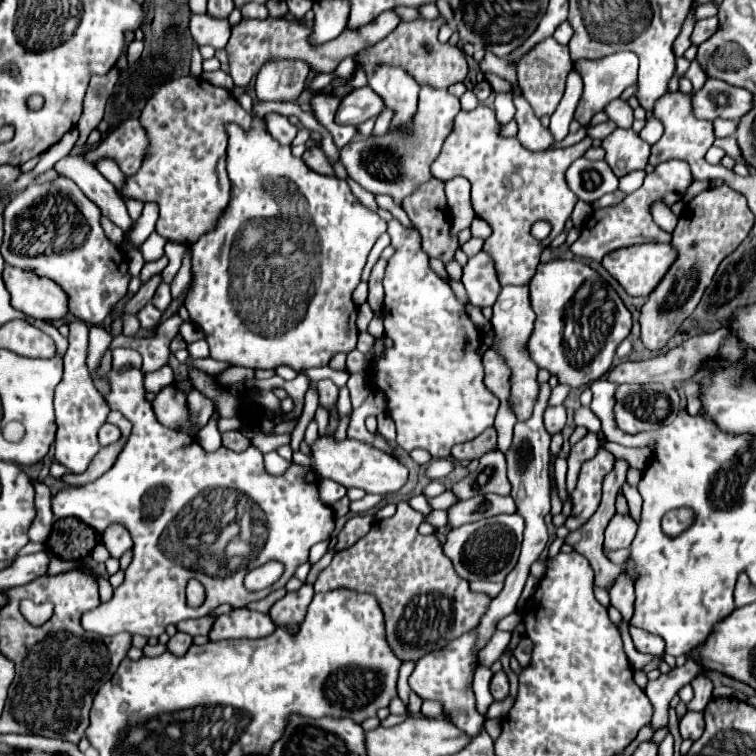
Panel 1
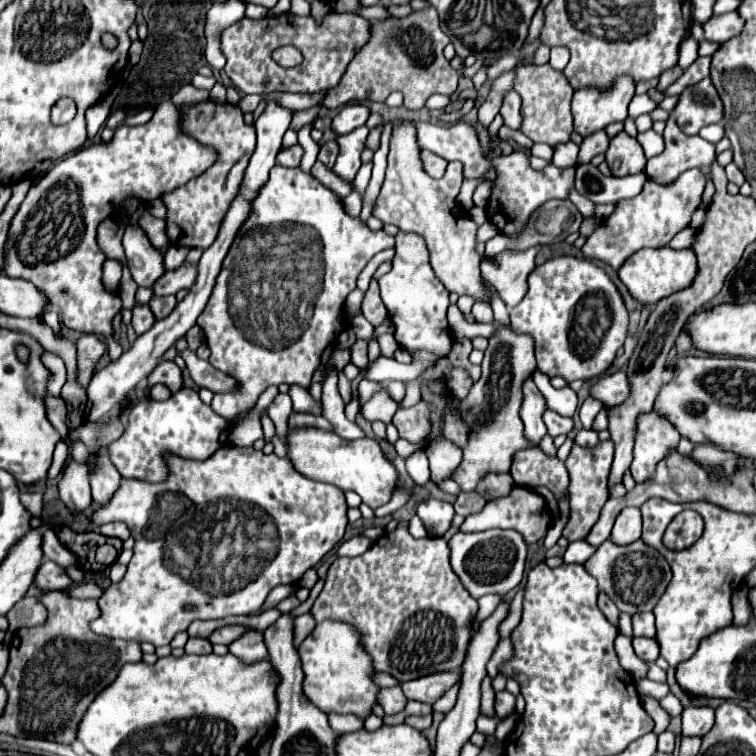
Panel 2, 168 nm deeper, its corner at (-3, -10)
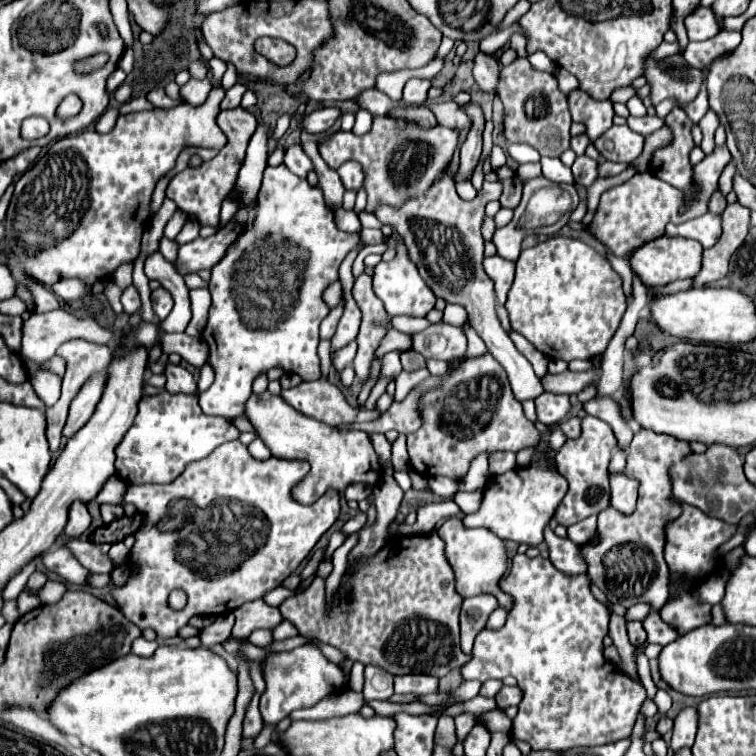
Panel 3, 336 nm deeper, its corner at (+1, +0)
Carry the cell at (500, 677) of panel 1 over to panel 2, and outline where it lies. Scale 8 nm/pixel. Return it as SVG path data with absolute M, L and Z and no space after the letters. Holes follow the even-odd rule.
M509 690L497 692L497 696L495 696L495 714L497 714L499 718L505 718L505 716L509 716L513 710L515 710L515 696L513 696Z

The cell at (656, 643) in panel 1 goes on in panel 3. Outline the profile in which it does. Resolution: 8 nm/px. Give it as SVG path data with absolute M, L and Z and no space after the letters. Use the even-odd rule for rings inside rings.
M627 622L627 632L629 632L629 640L633 646L639 646L647 640L647 634L641 622Z

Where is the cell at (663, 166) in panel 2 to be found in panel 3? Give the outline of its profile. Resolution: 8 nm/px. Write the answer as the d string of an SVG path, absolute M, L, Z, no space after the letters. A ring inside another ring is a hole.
M673 108L667 114L665 124L673 130L673 144L655 152L649 164L649 172L669 182L671 186L679 188L683 196L689 196L691 200L697 194L693 180L693 166L689 162L689 152L695 146L691 138L693 122L685 116L681 108Z

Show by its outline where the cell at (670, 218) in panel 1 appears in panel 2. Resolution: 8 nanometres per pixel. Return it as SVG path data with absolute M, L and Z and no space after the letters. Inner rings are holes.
M683 228L679 234L675 234L675 238L669 242L669 246L671 248L675 248L675 250L681 250L681 248L689 248L691 244L693 244L693 240L695 240L695 236L697 236L697 232L693 230L693 228Z

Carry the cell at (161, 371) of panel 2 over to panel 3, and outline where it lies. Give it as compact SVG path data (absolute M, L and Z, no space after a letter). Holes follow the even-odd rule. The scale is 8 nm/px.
M167 364L165 376L167 376L167 384L165 384L167 392L171 392L171 394L191 394L191 396L199 394L195 378L183 366Z

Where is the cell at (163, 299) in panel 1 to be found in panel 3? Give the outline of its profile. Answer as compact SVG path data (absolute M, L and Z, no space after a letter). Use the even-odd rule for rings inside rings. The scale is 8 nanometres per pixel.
M157 288L151 292L151 302L153 302L153 312L157 314L159 320L165 320L167 314L173 308L173 298L169 296L169 292L165 288Z

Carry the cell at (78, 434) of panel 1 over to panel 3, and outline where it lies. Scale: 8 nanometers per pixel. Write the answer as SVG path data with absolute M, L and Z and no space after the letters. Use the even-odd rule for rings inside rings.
M75 502L69 510L69 522L65 526L67 538L81 538L87 534L91 526L91 516L87 512L87 506L83 502Z

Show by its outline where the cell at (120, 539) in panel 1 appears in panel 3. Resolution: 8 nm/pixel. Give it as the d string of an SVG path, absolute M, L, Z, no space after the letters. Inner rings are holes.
M101 504L101 518L105 524L113 522L115 518L121 518L123 516L123 506L117 506L117 504Z

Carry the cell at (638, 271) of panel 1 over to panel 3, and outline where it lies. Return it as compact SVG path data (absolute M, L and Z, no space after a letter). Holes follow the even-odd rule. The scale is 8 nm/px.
M661 236L653 242L643 244L633 256L631 256L631 268L641 276L645 286L667 286L669 282L693 278L701 270L701 244L687 240L687 238L673 238L673 236Z

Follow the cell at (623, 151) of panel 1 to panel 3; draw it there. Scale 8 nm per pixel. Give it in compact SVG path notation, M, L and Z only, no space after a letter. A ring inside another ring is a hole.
M611 126L597 142L595 148L601 152L603 158L611 162L625 162L631 164L643 150L643 136L633 132L629 126ZM605 142L613 142L613 150L605 148Z

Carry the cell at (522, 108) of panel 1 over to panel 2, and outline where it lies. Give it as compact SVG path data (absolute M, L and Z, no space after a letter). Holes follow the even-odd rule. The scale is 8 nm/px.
M509 92L501 106L501 116L505 118L505 124L509 128L519 130L521 128L521 98L515 92Z

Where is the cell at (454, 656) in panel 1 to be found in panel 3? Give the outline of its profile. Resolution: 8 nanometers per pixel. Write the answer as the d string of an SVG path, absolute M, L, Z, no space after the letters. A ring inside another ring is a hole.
M407 674L407 676L397 676L395 678L395 694L433 694L439 686L439 680L435 676L427 674Z

